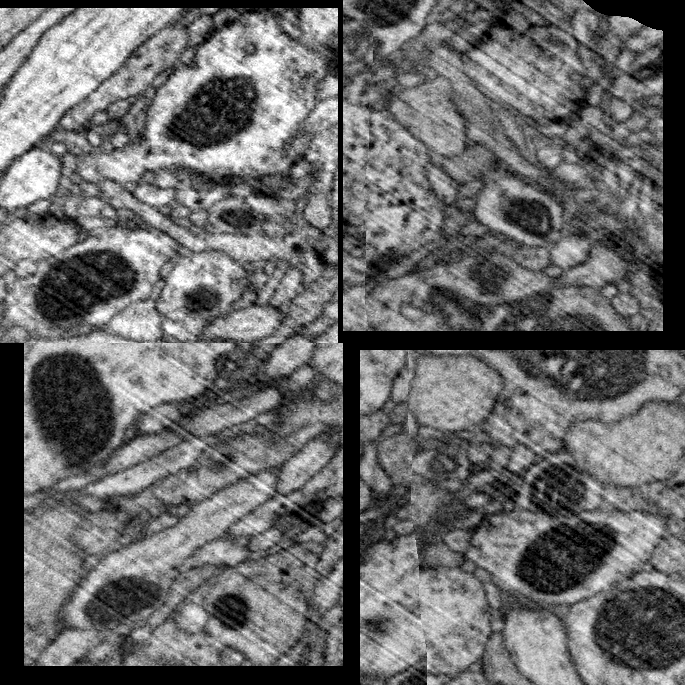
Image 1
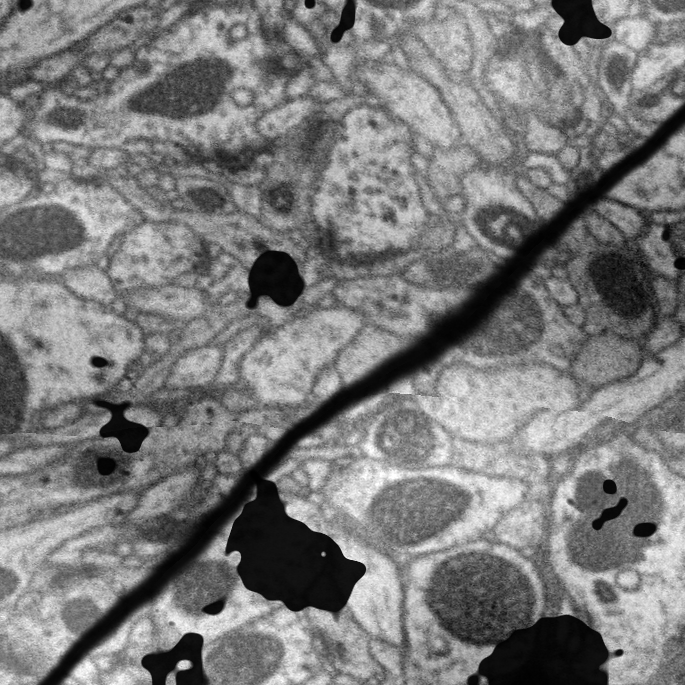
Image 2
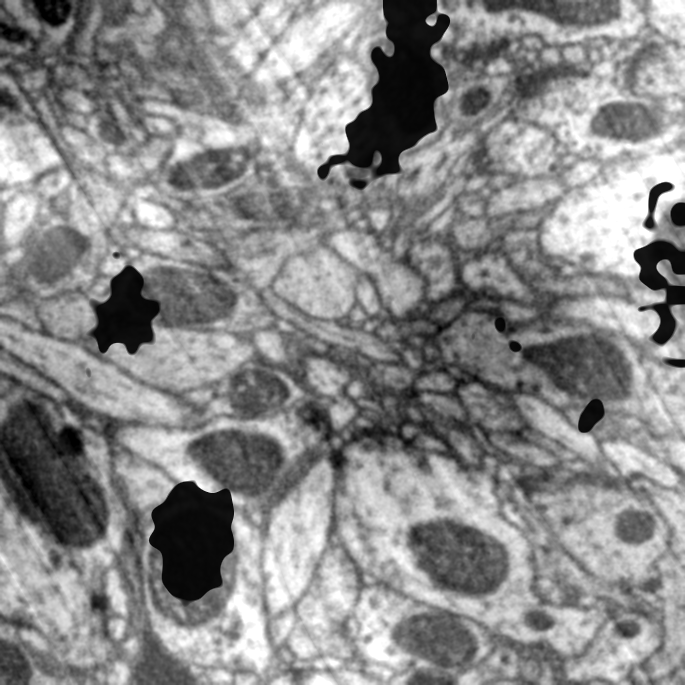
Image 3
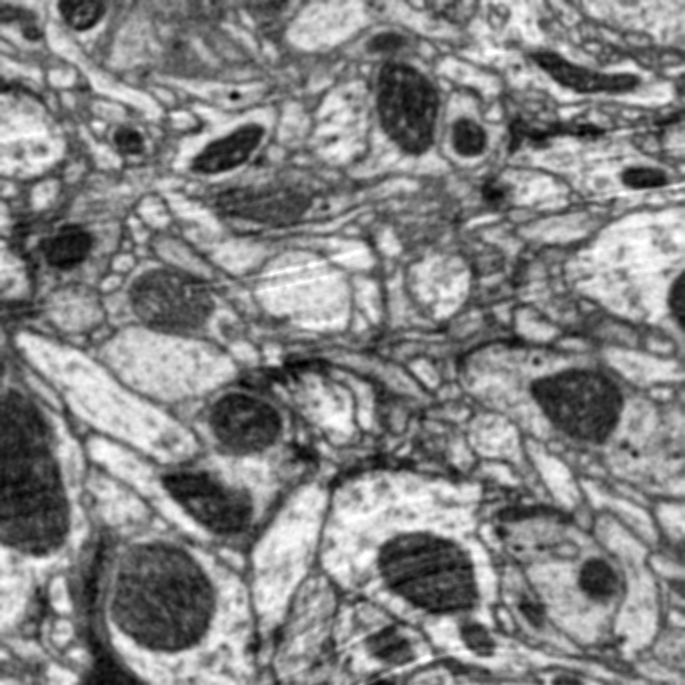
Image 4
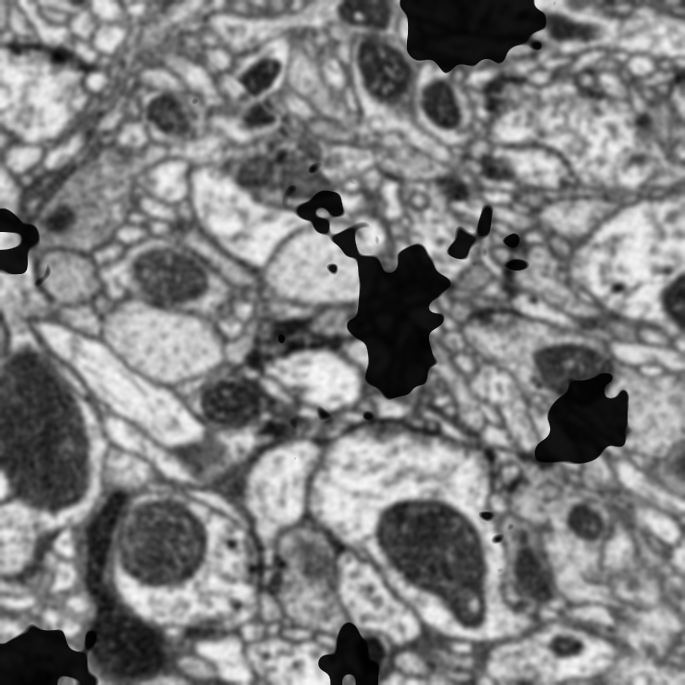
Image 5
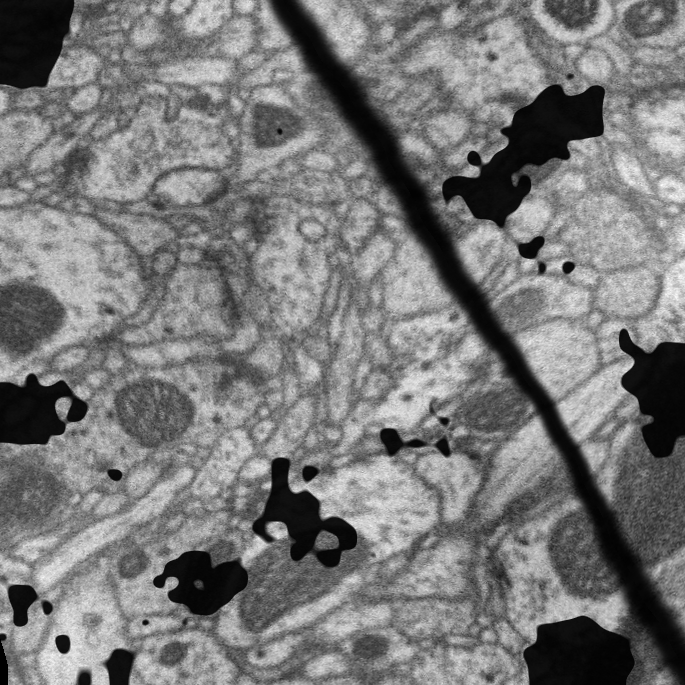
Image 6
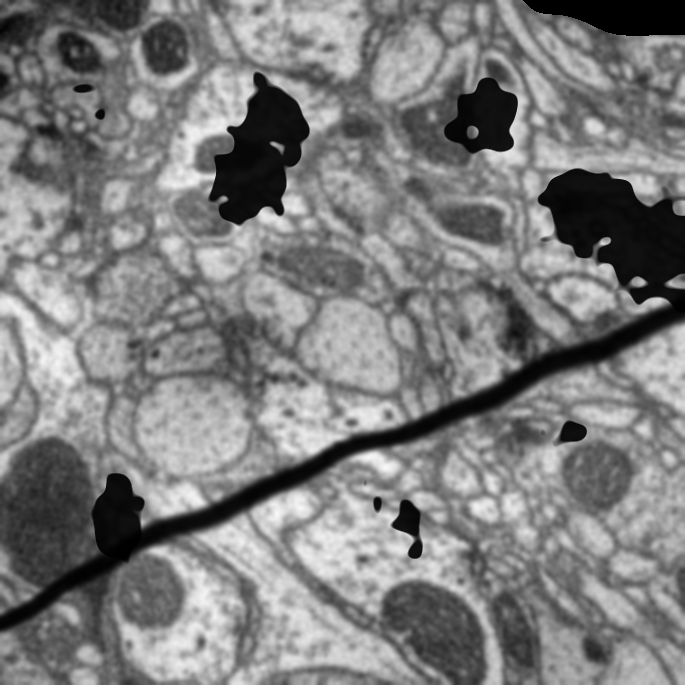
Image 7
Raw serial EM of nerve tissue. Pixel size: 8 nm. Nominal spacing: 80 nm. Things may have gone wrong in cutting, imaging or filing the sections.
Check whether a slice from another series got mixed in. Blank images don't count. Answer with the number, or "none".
none

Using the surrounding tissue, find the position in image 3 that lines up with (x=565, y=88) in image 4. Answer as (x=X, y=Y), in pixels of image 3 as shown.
(x=552, y=25)

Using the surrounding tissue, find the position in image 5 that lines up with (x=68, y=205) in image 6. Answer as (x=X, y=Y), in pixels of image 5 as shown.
(x=659, y=187)

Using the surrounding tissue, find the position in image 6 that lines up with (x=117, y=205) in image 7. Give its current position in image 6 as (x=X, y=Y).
(x=617, y=157)

